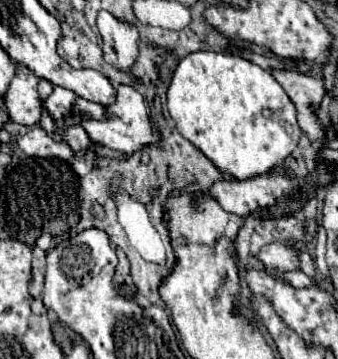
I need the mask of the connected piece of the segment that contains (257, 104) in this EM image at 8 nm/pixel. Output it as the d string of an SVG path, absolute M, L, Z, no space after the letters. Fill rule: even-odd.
M203 50L185 56L179 62L169 84L167 108L181 136L187 138L195 148L199 148L223 174L231 174L237 180L261 176L271 172L273 168L279 168L283 160L295 150L301 138L301 128L297 126L295 118L295 106L285 90L271 76L271 72L233 54Z

